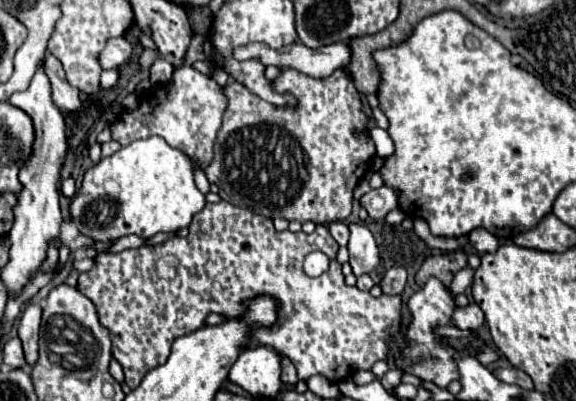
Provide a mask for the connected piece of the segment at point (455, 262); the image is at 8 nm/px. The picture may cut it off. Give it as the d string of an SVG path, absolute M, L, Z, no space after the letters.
M457 251L455 255L437 255L437 257L427 257L421 269L415 275L415 283L423 287L429 277L437 277L445 285L449 285L455 277L457 271L461 271L467 265L467 257Z

